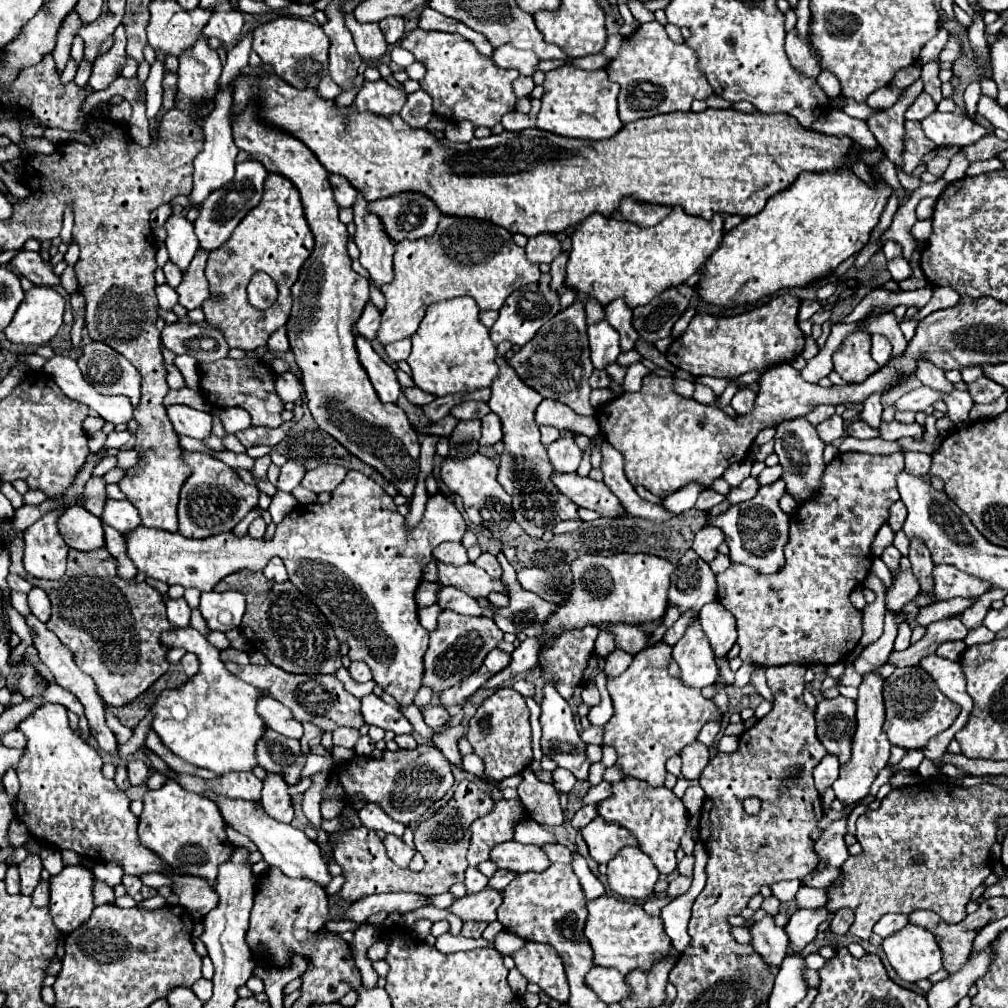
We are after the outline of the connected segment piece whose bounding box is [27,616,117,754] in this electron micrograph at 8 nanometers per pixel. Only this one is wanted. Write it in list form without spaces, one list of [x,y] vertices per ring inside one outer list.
[[[27,616],[27,624],[31,628],[31,636],[33,636],[33,644],[35,644],[37,652],[39,652],[39,660],[51,670],[51,674],[55,678],[55,684],[61,686],[61,688],[67,688],[69,692],[73,692],[81,700],[81,704],[85,706],[85,716],[89,720],[91,736],[99,742],[99,748],[103,748],[109,754],[115,754],[117,752],[117,740],[115,740],[115,734],[105,724],[105,704],[103,704],[101,696],[97,694],[93,678],[89,678],[85,672],[79,670],[79,666],[73,660],[73,652],[67,646],[63,646],[61,640],[41,620],[37,620],[35,616]]]

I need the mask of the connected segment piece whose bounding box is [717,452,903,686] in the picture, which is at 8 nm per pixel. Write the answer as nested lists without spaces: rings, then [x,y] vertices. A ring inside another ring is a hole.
[[[845,452],[845,454],[839,454],[837,458],[833,458],[833,462],[829,462],[825,466],[825,472],[821,476],[819,492],[811,500],[799,504],[797,510],[791,514],[791,520],[789,520],[789,542],[785,544],[785,568],[781,568],[777,574],[761,574],[761,572],[757,572],[757,570],[753,570],[753,568],[749,568],[745,564],[731,564],[725,572],[717,574],[717,586],[719,586],[717,588],[717,600],[735,616],[737,630],[739,630],[737,644],[741,648],[743,666],[735,674],[735,686],[749,684],[751,682],[751,672],[753,672],[755,666],[761,666],[761,668],[785,666],[785,664],[801,664],[801,666],[823,664],[823,666],[829,666],[829,664],[837,664],[841,660],[845,660],[851,654],[851,650],[859,644],[859,638],[863,636],[863,626],[861,626],[863,612],[857,610],[849,602],[849,594],[851,594],[851,590],[855,590],[855,586],[863,584],[863,580],[867,576],[867,562],[873,560],[873,554],[871,554],[873,538],[875,538],[877,530],[887,522],[891,504],[899,500],[895,476],[901,472],[901,468],[903,468],[903,454],[889,454],[889,456],[881,456],[881,454],[861,454],[861,452]]]

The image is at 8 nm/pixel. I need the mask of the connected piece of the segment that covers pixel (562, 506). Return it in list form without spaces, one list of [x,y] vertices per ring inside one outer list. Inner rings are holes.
[[[497,356],[497,366],[499,374],[491,386],[493,394],[489,400],[491,412],[499,414],[501,426],[503,426],[503,454],[501,454],[501,464],[499,464],[499,474],[497,480],[505,488],[505,492],[511,496],[511,506],[513,506],[513,520],[533,538],[541,538],[543,532],[553,530],[555,524],[563,520],[575,520],[579,518],[577,514],[577,504],[569,502],[551,482],[551,474],[555,472],[549,458],[547,450],[539,440],[539,426],[535,424],[535,408],[543,400],[541,394],[531,390],[521,378],[513,372],[513,368],[507,364],[503,356]]]

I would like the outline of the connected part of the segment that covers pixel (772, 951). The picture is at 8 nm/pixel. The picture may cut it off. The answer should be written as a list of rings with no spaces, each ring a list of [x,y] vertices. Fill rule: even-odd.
[[[765,914],[761,920],[757,920],[751,928],[751,946],[757,950],[757,954],[771,966],[777,968],[781,960],[787,956],[787,944],[789,938],[783,928],[775,926],[773,916]]]

